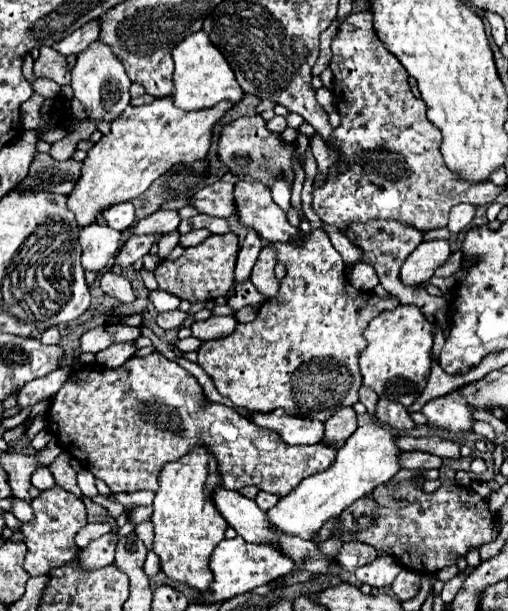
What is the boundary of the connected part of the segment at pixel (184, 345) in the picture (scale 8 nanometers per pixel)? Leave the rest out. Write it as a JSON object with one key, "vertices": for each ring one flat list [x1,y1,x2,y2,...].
{"vertices":[[190,336,190,338,186,338,186,340,176,340,174,342,174,346,180,350,180,352,192,352,192,350,198,350,200,348,200,340,198,338,194,338,194,336]]}

